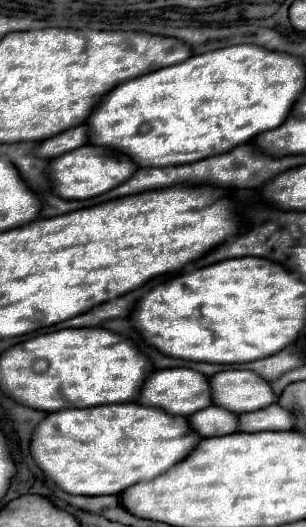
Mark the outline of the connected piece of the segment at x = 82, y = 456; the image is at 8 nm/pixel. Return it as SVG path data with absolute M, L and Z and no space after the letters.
M111 404L97 408L67 408L45 416L31 434L31 456L37 466L51 478L63 492L79 496L101 496L101 494L119 494L121 490L141 482L151 480L175 462L183 460L201 438L193 434L187 426L187 418L171 416L165 410L139 406L139 404Z

